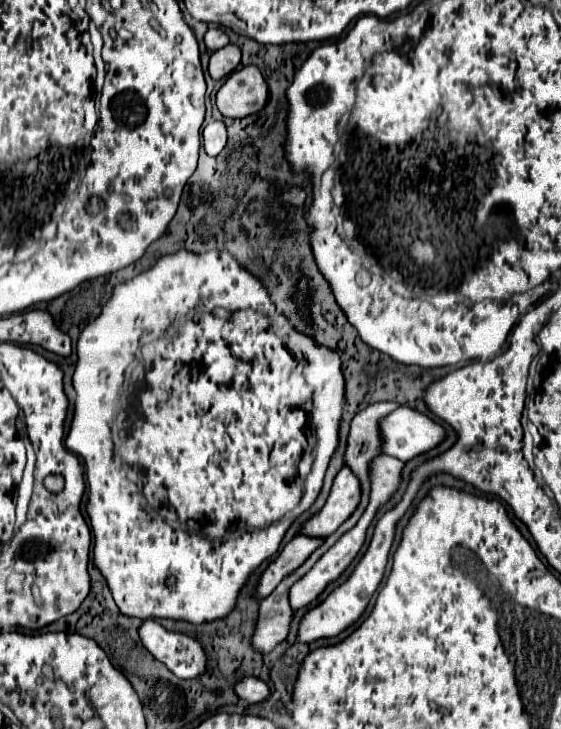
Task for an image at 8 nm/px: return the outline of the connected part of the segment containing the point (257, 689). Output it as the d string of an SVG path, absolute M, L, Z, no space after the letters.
M254 676L240 680L234 690L236 690L236 694L238 694L242 700L246 700L246 702L250 702L250 704L264 702L264 700L270 696L268 684L266 684L264 680L260 680L260 678L254 678Z

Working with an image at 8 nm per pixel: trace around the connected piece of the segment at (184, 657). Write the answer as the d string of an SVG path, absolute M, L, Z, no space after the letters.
M146 620L140 628L140 638L146 650L162 662L174 676L192 680L204 674L206 654L200 642L186 634L168 632L156 620Z

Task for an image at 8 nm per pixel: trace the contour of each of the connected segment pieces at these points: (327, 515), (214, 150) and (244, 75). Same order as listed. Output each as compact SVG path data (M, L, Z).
M344 466L334 478L330 496L324 508L320 510L320 514L316 514L306 522L302 534L314 536L314 538L330 536L358 508L360 494L362 494L360 480L356 478L356 474L352 474L352 470L348 470L348 466Z
M216 120L216 122L210 122L206 128L204 128L204 148L208 152L208 156L216 156L222 152L222 148L226 146L226 126L224 122Z
M256 66L234 70L216 94L216 104L226 118L244 118L264 108L268 100L268 86Z

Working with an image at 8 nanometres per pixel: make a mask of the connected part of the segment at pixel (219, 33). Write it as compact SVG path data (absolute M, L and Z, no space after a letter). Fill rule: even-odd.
M212 28L212 30L208 30L208 32L206 32L204 42L206 42L206 48L214 52L214 50L218 50L218 48L226 46L230 40L228 40L228 34L226 34L222 28Z

